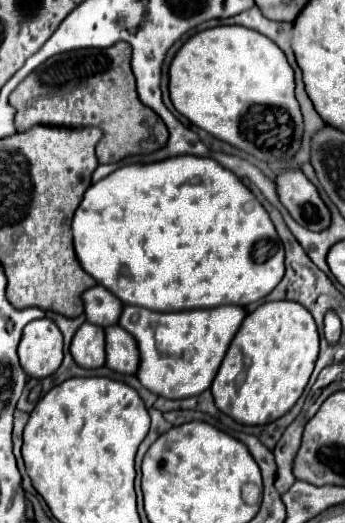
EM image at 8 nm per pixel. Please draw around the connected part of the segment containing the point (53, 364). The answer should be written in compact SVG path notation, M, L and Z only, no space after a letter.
M41 318L25 326L19 360L31 378L47 378L61 366L63 336L53 320Z

